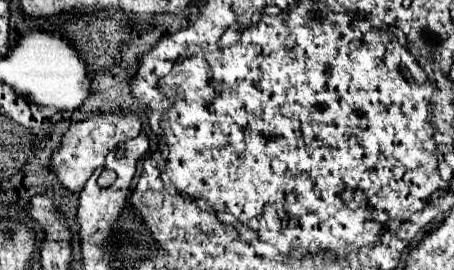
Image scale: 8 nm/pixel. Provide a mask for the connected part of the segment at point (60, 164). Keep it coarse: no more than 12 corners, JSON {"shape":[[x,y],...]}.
{"shape":[[139,116],[73,122],[51,156],[63,188],[81,192],[111,150],[141,132]]}

